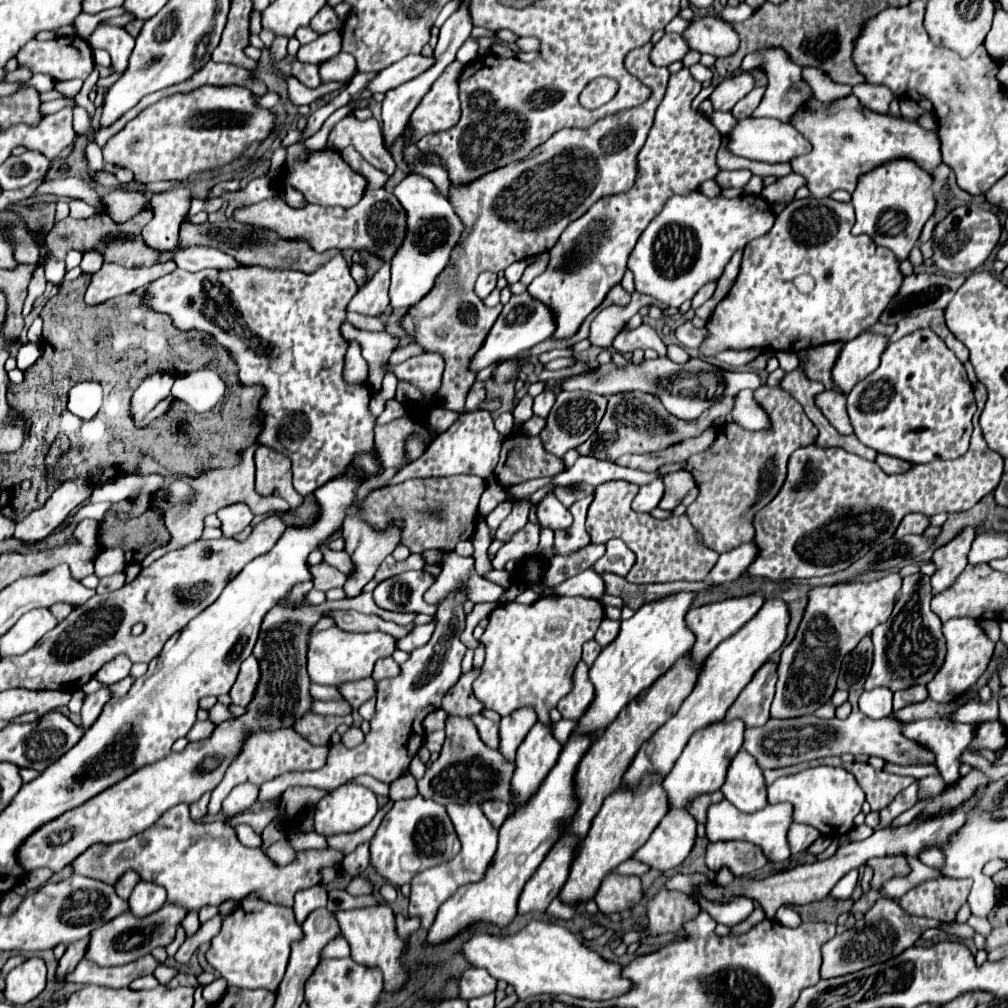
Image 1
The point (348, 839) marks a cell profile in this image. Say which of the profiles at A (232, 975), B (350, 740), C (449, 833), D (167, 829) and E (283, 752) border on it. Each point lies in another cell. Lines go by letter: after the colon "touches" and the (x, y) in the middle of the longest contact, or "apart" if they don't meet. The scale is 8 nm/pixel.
A: apart
B: apart
C: touches (380, 821)
D: touches (337, 850)
E: apart

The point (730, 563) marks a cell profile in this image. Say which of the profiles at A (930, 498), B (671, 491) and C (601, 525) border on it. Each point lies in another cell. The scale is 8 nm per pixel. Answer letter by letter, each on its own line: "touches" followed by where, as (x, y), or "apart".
A: touches (754, 557)
B: apart
C: touches (713, 566)

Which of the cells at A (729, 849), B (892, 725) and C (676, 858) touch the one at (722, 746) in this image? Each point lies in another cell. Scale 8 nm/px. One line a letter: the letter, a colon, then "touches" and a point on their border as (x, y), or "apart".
A: apart
B: touches (743, 737)
C: touches (679, 809)

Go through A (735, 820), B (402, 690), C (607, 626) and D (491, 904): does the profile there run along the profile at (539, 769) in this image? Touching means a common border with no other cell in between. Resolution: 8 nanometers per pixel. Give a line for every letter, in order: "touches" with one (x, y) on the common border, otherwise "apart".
A: apart
B: apart
C: apart
D: touches (542, 782)

